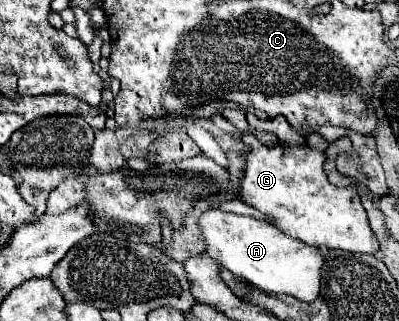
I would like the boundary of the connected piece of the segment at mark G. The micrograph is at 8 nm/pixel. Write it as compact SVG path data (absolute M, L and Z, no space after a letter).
M260 146L246 154L240 194L236 200L266 214L268 220L284 234L310 246L340 248L358 254L376 254L380 244L368 224L360 194L354 188L330 184L324 170L326 156L312 146Z

